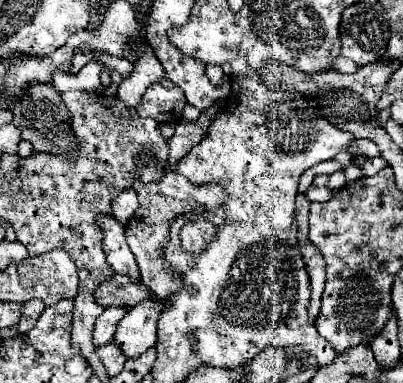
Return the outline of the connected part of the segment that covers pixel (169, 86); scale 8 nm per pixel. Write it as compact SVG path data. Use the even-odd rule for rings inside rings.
M162 79L146 89L142 101L136 105L136 111L140 117L152 117L158 123L180 123L184 105L184 91L172 81Z

